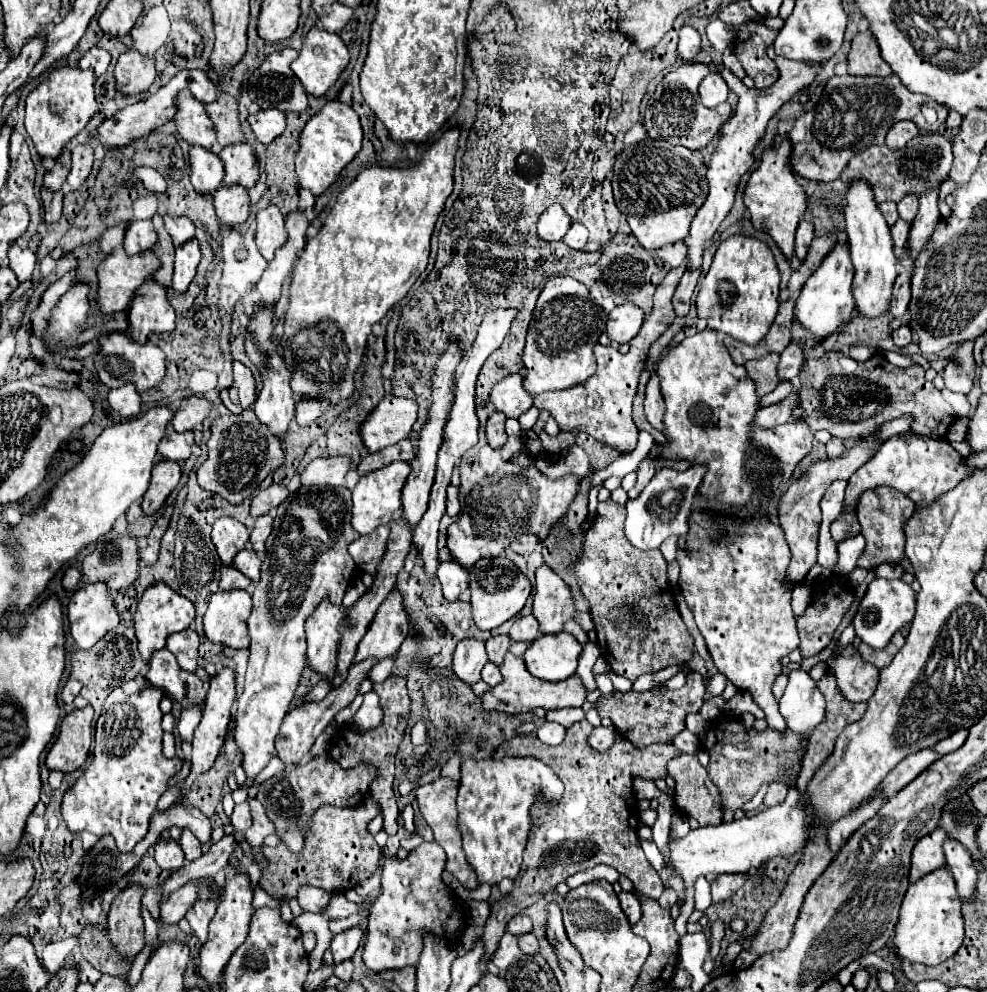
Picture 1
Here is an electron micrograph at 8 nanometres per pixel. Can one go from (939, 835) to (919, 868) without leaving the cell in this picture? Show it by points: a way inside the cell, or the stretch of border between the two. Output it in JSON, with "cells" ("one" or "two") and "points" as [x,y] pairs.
{"cells":"one","points":[[930,848]]}

